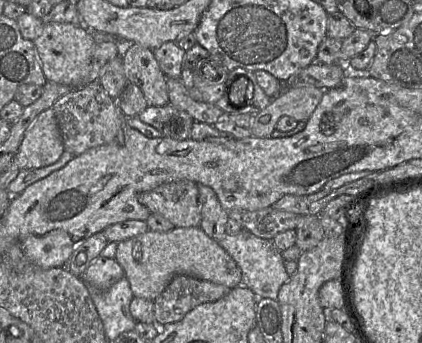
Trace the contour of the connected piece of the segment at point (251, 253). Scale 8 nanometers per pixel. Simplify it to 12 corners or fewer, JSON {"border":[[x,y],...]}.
{"border":[[245,230],[219,244],[237,263],[242,285],[277,300],[289,279],[272,240]]}

